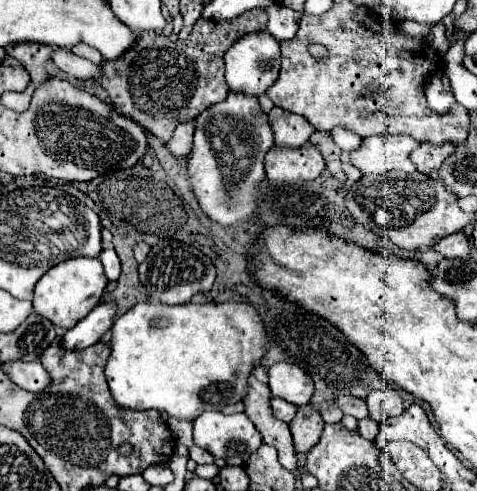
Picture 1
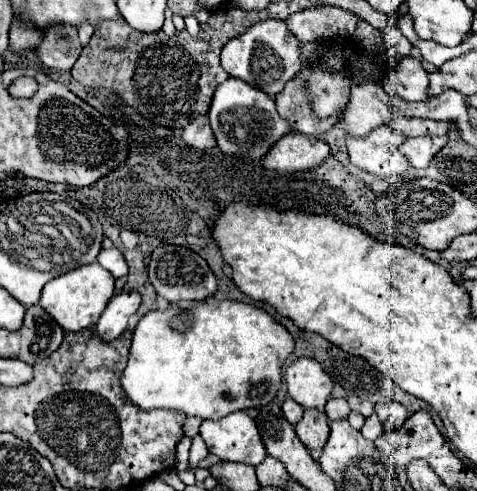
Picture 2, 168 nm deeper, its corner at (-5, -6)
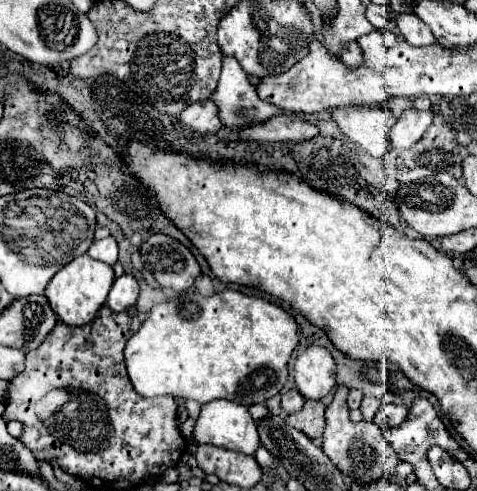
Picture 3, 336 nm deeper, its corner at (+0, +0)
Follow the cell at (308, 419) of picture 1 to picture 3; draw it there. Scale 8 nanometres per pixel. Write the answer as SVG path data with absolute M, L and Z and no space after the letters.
M306 400L304 408L286 418L286 424L298 428L308 438L318 438L324 434L324 410L326 406L318 400Z

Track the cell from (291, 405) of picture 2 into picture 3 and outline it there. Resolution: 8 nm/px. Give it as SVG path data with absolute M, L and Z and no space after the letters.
M296 388L288 390L286 394L282 394L282 410L284 410L286 414L298 412L302 406L304 406L304 398L298 394Z

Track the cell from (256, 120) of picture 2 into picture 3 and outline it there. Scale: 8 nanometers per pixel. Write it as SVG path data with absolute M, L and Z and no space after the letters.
M224 56L222 58L222 74L220 74L220 80L218 80L218 86L216 90L212 92L212 102L216 104L218 108L218 118L224 126L230 126L234 130L240 130L244 126L254 126L254 124L262 124L270 118L276 118L280 114L286 114L286 116L292 116L292 118L300 118L300 120L310 120L310 122L320 122L320 120L332 120L332 114L330 112L318 112L318 114L292 114L292 112L286 112L286 110L280 110L278 106L270 104L270 102L264 102L256 88L250 84L246 72L240 68L240 64L230 58L230 56Z

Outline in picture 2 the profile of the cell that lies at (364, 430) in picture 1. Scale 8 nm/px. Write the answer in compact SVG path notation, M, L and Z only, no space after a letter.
M375 412L365 420L365 424L361 428L361 434L365 438L369 438L369 440L375 440L377 436L383 434L383 424L381 424L381 420L379 420L379 416Z

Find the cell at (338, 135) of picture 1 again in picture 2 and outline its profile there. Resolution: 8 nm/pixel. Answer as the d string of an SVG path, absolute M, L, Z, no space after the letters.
M359 80L351 88L349 108L343 114L343 122L349 136L367 136L371 130L379 128L385 118L393 112L391 96L375 80Z

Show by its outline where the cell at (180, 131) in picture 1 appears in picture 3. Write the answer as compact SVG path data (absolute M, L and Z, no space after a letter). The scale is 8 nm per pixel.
M210 100L190 104L182 112L180 122L184 126L188 126L192 132L198 132L198 134L214 134L222 128L222 124L218 122L216 110L214 110L214 102L210 102Z

